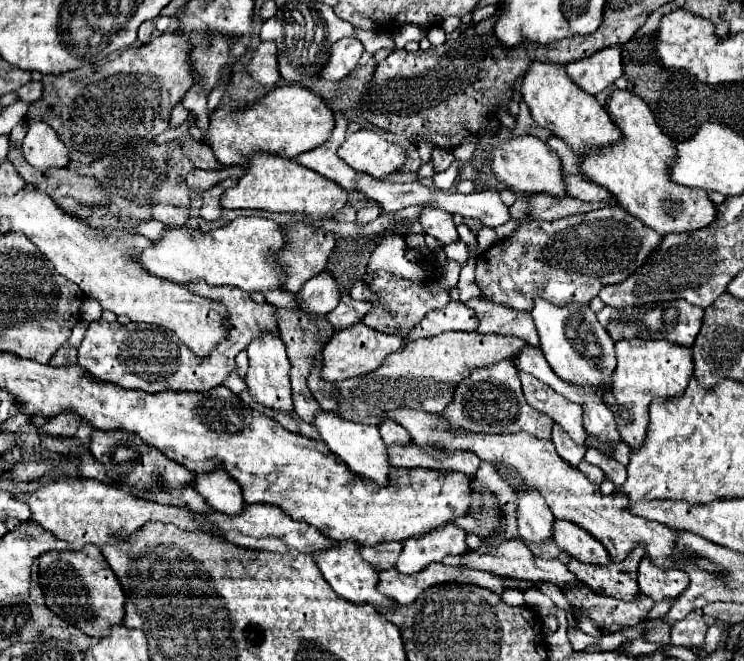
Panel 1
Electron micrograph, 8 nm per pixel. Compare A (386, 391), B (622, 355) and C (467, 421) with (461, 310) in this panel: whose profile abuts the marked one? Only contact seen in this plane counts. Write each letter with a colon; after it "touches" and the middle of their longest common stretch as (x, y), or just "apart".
A: touches (441, 334)
B: apart
C: apart

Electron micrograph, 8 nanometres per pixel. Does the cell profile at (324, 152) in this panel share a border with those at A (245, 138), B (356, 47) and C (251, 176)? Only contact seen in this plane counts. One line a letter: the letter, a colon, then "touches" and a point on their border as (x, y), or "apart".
A: touches (322, 142)
B: apart
C: touches (322, 176)

